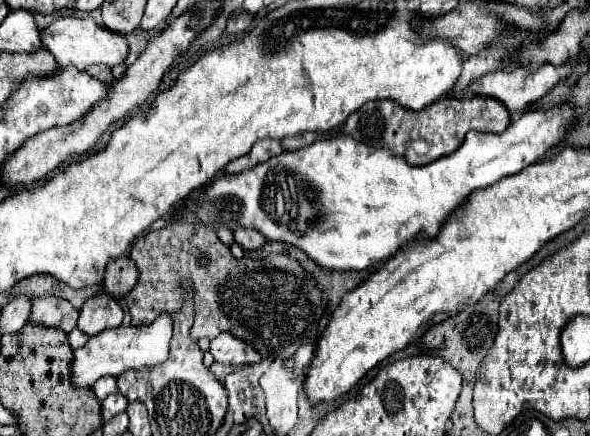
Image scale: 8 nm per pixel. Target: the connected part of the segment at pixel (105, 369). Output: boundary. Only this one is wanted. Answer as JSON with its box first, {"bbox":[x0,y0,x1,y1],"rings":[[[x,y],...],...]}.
{"bbox":[72,313,174,387],"rings":[[[160,313],[150,325],[114,327],[114,329],[106,329],[104,333],[90,337],[84,347],[74,351],[74,363],[72,363],[74,381],[72,383],[78,387],[92,387],[100,377],[106,377],[106,375],[118,377],[120,373],[128,369],[160,365],[162,361],[168,359],[172,327],[174,327],[172,315]]]}

